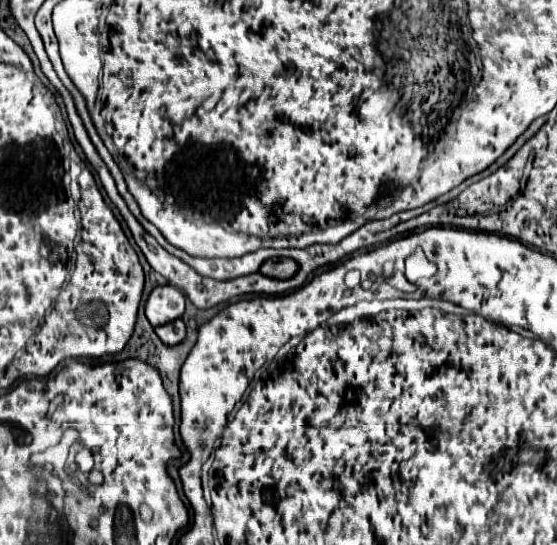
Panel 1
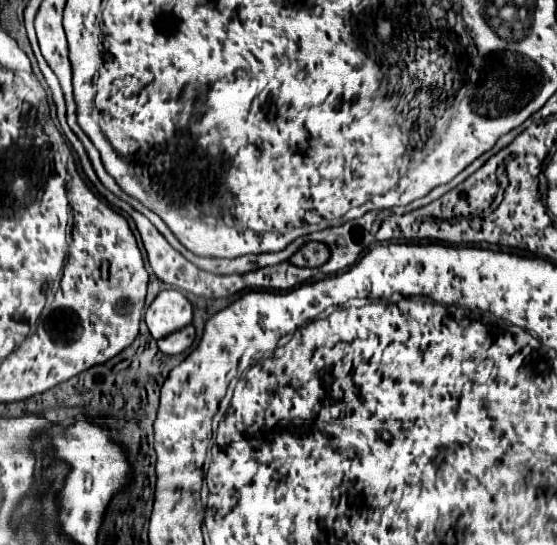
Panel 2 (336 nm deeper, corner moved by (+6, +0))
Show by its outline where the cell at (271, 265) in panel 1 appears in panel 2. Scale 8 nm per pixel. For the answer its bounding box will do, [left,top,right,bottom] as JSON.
[289,241,331,267]

